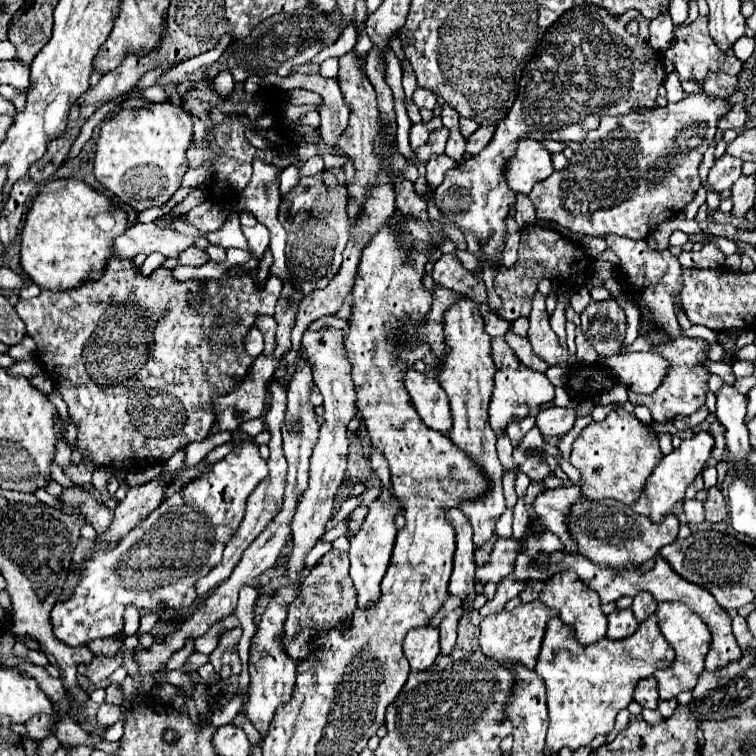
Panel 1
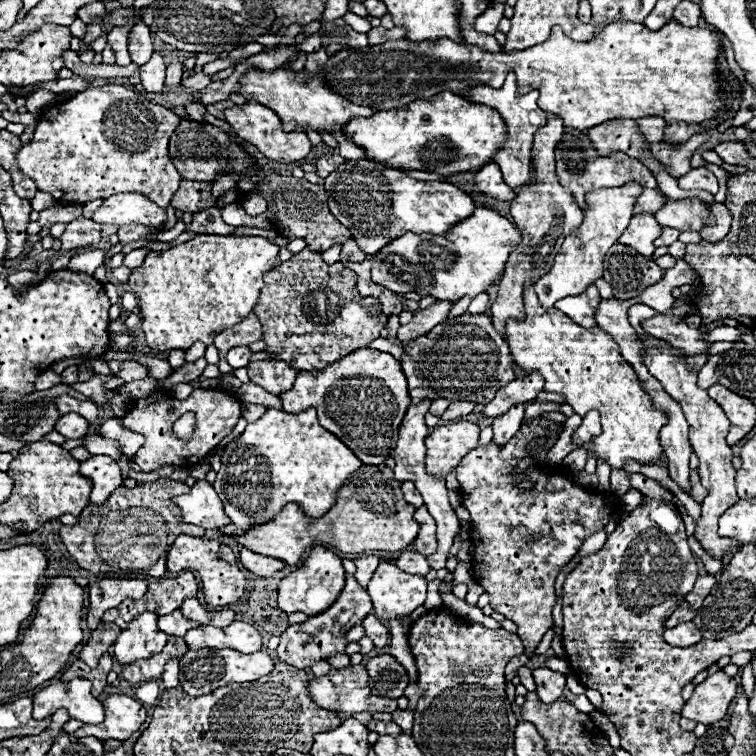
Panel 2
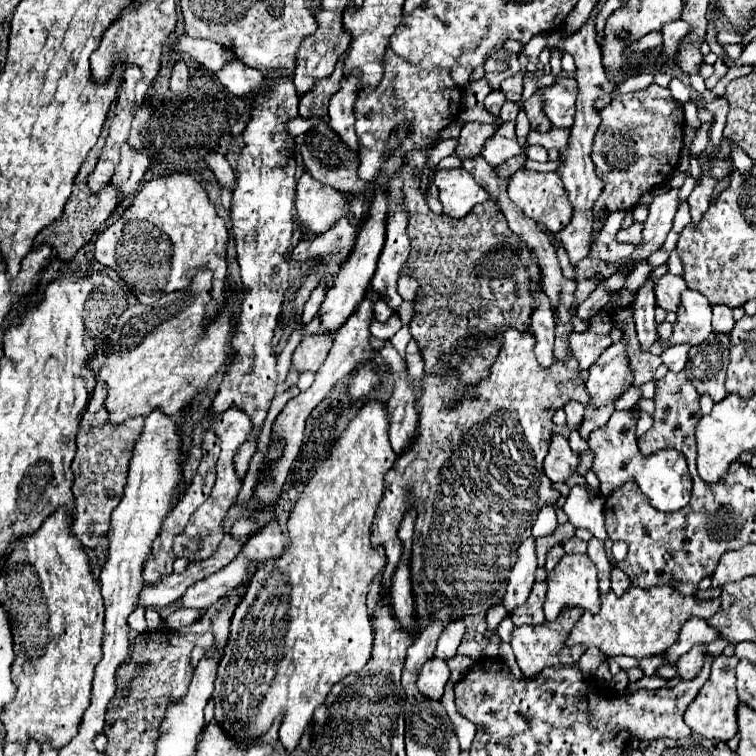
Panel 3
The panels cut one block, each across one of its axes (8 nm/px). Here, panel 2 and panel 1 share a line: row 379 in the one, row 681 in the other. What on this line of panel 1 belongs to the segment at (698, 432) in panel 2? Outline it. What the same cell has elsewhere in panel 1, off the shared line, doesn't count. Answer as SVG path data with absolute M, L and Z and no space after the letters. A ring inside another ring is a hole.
M660 602L656 608L656 618L658 618L660 632L676 652L676 658L668 668L654 672L660 698L670 700L670 698L676 698L678 692L690 690L696 686L698 676L704 670L704 658L710 648L710 632L708 632L708 626L692 610L686 610L686 606L682 606L682 602Z

